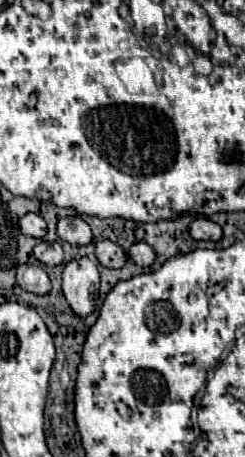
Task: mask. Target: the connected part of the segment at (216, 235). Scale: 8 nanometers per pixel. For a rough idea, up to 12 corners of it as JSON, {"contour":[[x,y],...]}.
{"contour":[[206,217],[190,225],[196,241],[222,239],[222,227]]}

